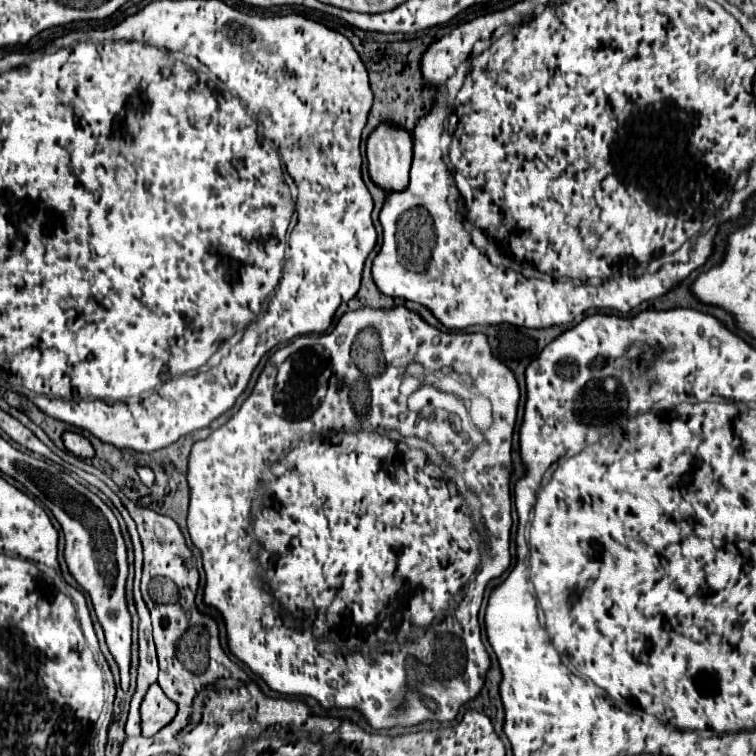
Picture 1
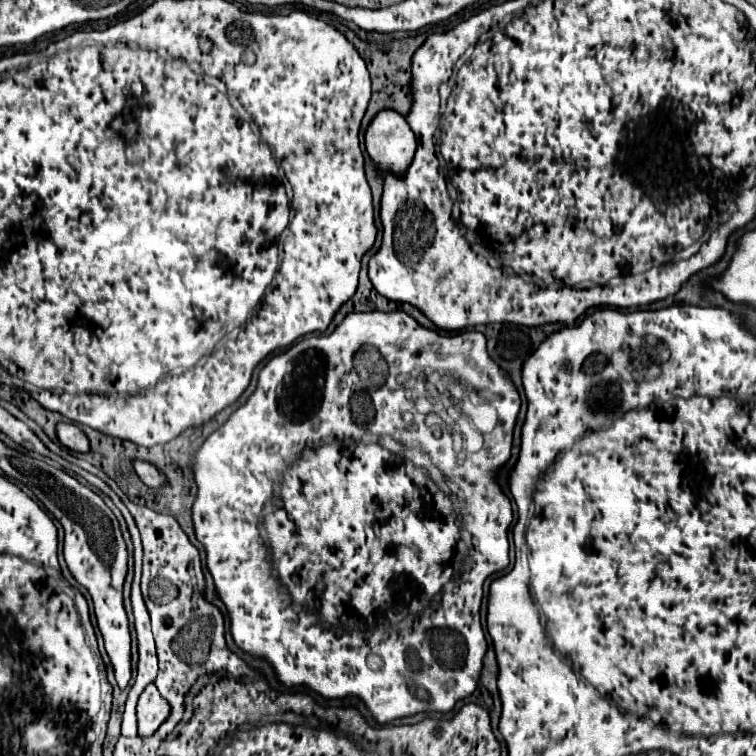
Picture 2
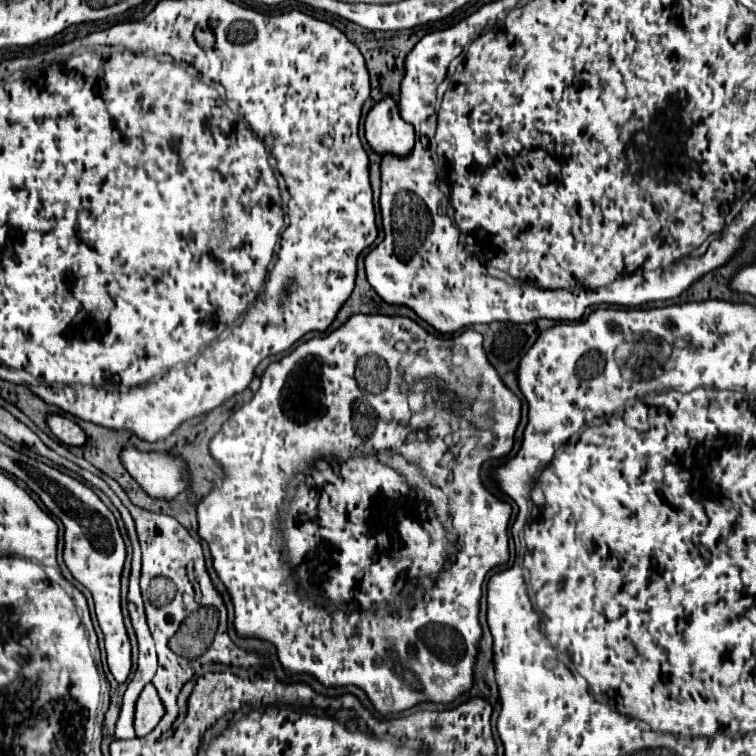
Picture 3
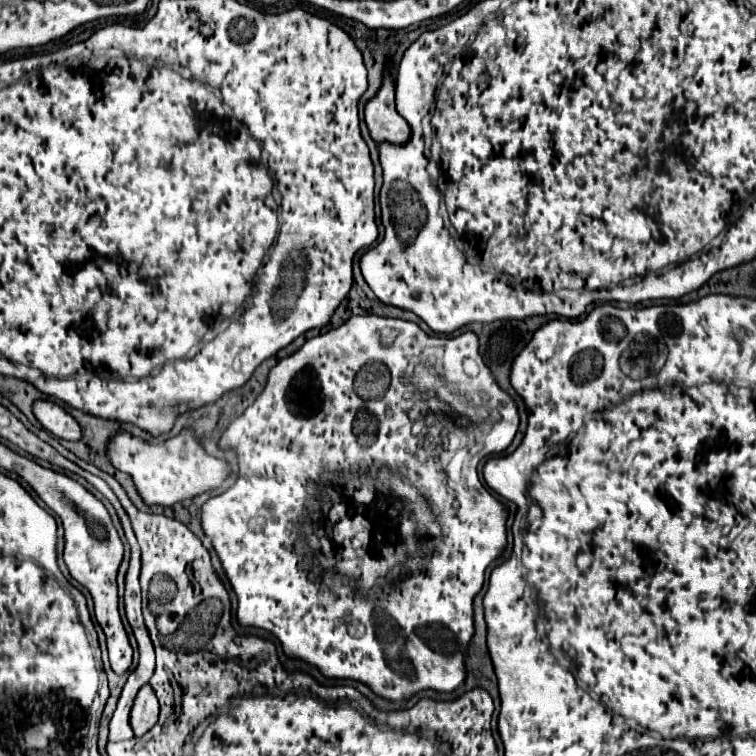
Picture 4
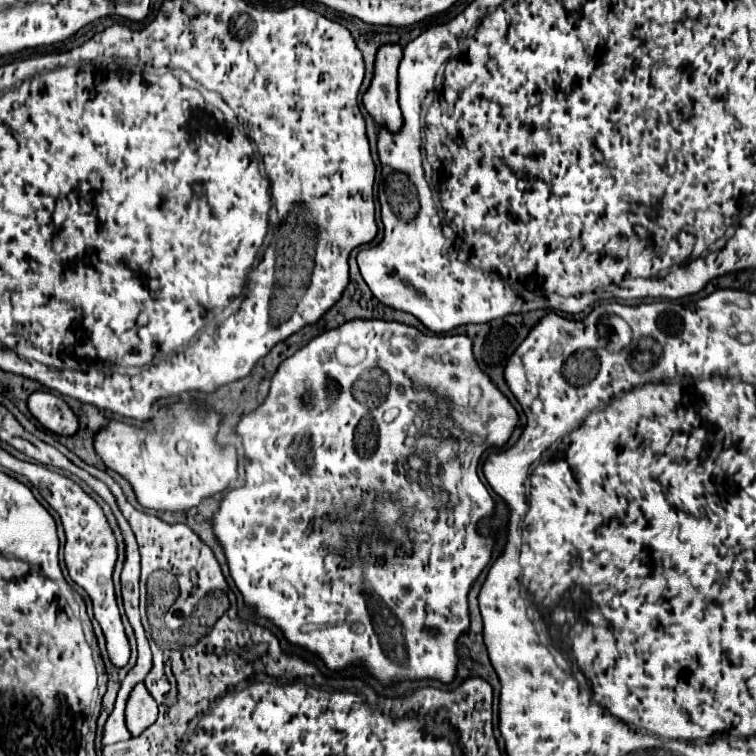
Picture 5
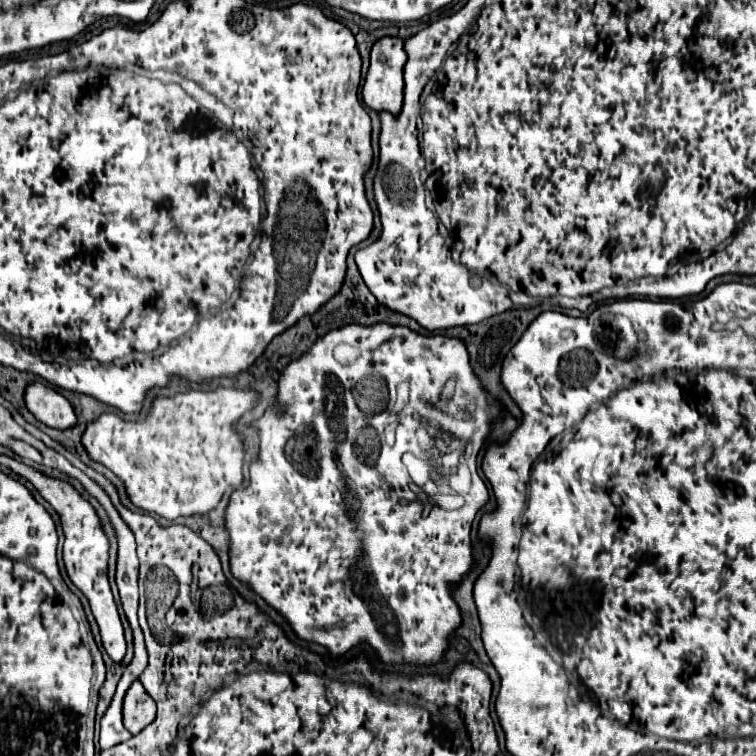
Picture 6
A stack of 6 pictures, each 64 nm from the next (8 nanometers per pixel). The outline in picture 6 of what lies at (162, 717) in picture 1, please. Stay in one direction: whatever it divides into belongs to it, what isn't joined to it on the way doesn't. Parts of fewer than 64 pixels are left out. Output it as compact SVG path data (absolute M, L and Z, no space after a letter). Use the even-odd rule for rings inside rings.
M136 680L130 684L124 704L122 704L122 722L130 734L138 734L156 718L156 702L146 694L142 684Z

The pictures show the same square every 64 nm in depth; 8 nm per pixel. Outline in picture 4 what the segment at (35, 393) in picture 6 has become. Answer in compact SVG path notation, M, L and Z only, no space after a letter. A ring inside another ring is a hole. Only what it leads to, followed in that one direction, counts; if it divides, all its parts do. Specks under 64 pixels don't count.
M36 400L32 412L38 418L38 422L54 436L64 440L80 440L78 422L60 404L50 400Z

